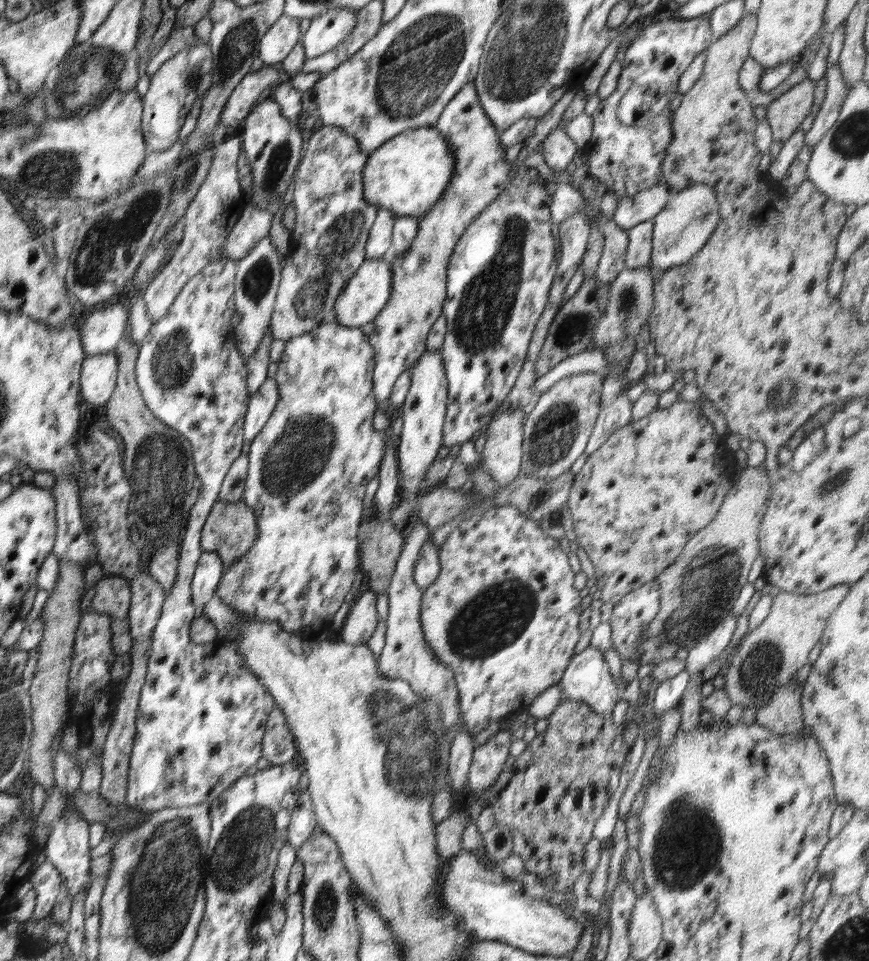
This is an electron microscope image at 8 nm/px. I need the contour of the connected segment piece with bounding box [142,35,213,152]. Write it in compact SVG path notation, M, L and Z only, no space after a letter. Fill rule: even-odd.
M195 35L195 42L185 46L170 60L162 63L151 76L149 89L144 97L144 117L142 119L145 145L149 151L163 152L178 141L178 134L184 120L190 114L197 100L212 84L212 53L209 42Z

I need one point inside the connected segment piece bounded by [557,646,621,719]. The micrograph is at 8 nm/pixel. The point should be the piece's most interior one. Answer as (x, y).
(587, 678)

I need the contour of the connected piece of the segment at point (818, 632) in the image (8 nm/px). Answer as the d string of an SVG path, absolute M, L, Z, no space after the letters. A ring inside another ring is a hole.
M838 584L812 595L781 592L773 598L766 620L739 642L728 660L730 666L726 667L723 688L732 705L758 710L777 687L796 676L798 670L808 663L808 655L820 641L828 619L844 601L849 586Z

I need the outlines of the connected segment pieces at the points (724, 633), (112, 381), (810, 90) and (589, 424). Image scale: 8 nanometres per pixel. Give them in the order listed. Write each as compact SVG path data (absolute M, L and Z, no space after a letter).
M730 613L724 616L722 622L717 624L707 636L696 643L696 646L688 652L685 660L686 672L692 674L702 674L704 669L717 660L728 647L736 629L736 616Z
M108 351L101 355L87 356L82 364L82 398L89 406L106 405L117 387L120 358L117 352Z
M809 78L800 81L767 107L765 119L772 127L774 142L783 141L796 133L812 110L815 84Z
M583 372L560 380L542 393L523 426L521 473L553 479L571 469L584 452L600 414L600 393L605 377L600 372Z

